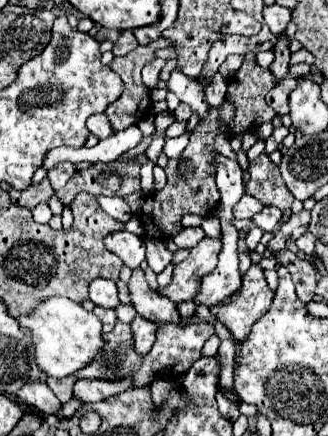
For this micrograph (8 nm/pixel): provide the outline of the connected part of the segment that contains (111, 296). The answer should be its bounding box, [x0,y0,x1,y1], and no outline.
[89,278,119,308]

